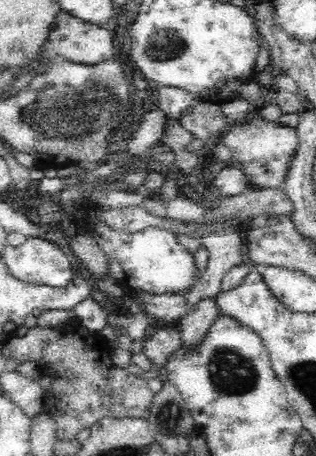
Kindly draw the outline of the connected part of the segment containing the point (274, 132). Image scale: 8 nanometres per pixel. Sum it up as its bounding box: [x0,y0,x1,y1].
[222,111,297,189]

